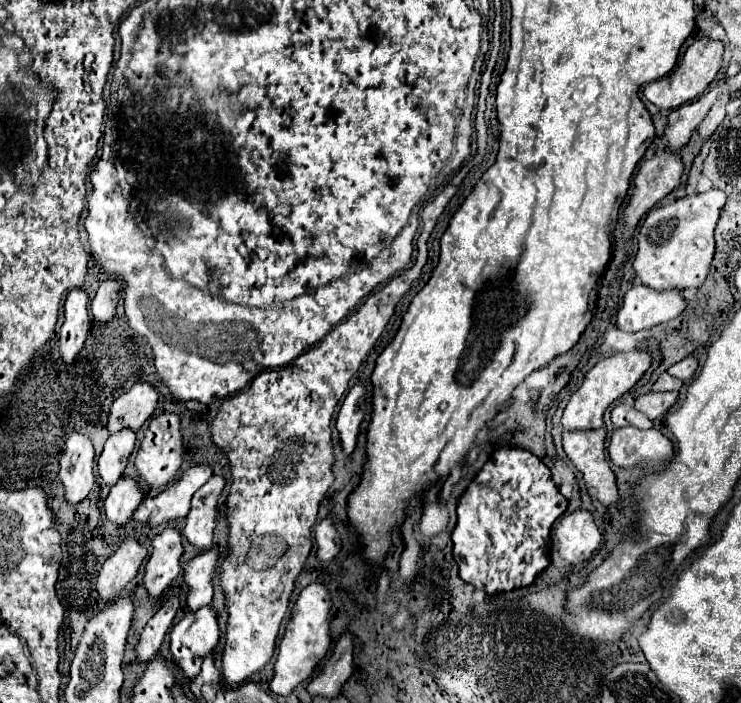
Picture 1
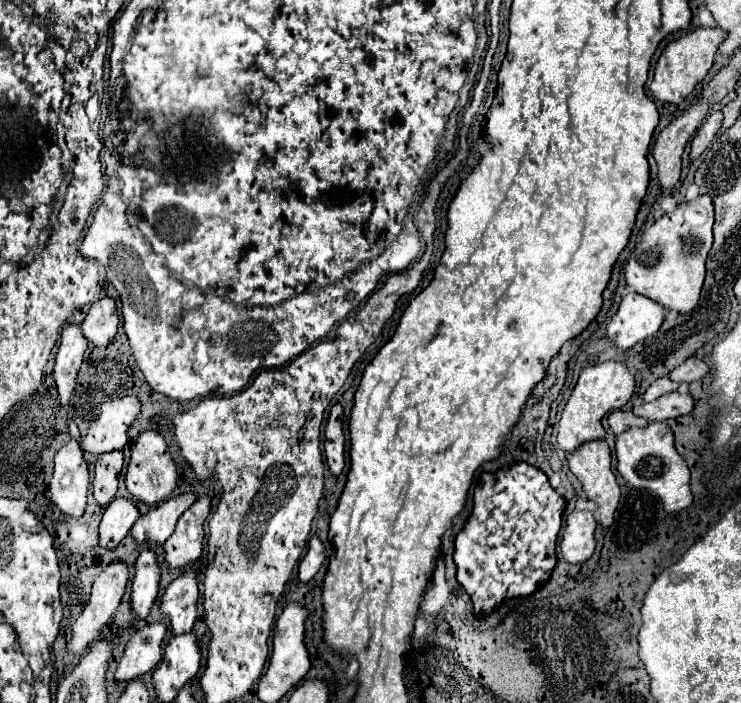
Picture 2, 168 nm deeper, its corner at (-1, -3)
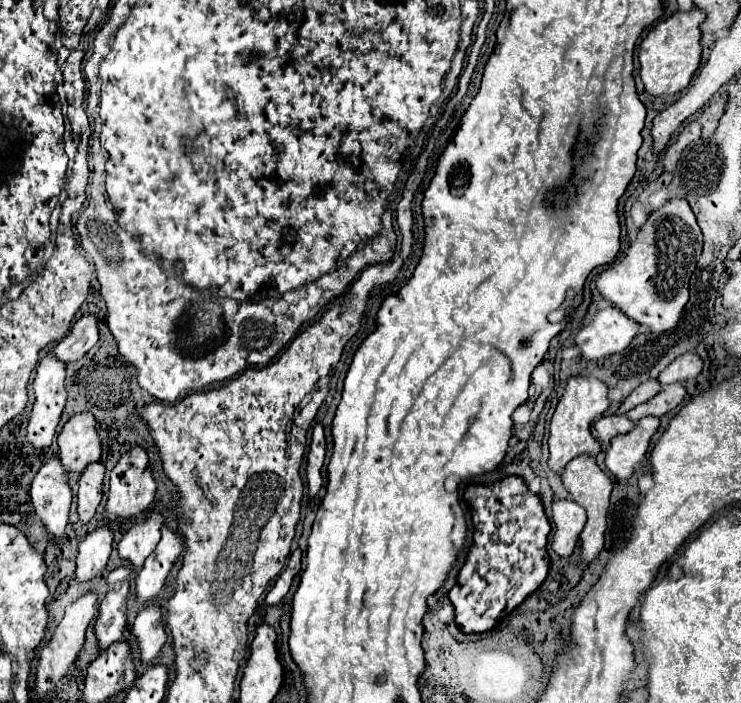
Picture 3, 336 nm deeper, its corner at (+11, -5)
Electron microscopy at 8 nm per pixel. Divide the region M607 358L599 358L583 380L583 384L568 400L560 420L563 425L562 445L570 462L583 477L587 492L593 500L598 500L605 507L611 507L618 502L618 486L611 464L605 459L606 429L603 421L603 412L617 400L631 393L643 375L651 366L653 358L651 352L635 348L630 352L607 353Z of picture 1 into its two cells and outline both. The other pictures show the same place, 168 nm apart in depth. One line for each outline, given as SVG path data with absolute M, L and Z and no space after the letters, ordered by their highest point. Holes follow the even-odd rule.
M635 348L630 352L607 353L607 358L599 358L583 380L583 384L568 400L560 420L565 430L594 430L604 427L603 412L617 400L631 393L651 366L651 352Z
M605 426L594 430L563 430L562 445L570 462L576 467L583 477L587 492L593 500L598 500L605 507L611 507L618 502L618 486L611 464L605 459Z

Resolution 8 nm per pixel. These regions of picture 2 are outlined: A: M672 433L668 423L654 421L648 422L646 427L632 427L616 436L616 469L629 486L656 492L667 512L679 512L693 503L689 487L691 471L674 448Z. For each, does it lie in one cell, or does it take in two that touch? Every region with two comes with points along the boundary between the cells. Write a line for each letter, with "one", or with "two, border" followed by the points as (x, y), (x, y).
A: one

